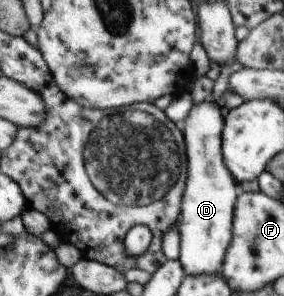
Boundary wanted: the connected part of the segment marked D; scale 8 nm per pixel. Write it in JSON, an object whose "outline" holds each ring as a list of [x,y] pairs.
{"outline":[[[211,101],[197,103],[197,105],[193,104],[189,115],[187,115],[187,119],[185,119],[183,133],[186,143],[188,173],[180,207],[180,219],[177,224],[179,225],[179,233],[181,235],[180,256],[178,260],[181,262],[186,275],[213,275],[213,273],[219,273],[222,269],[225,253],[233,237],[233,213],[241,189],[235,181],[235,177],[227,169],[225,159],[223,159],[223,126],[224,117],[223,113],[221,113],[221,104]]]}

